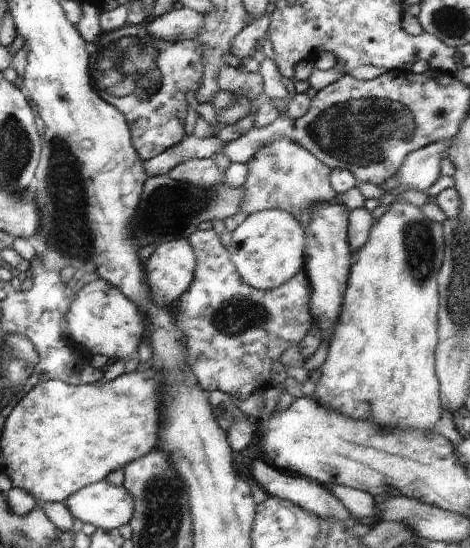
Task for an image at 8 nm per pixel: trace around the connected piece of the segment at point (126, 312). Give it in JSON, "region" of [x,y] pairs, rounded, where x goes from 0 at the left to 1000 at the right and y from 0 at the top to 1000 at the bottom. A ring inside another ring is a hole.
{"region":[[[217,507],[166,527],[145,562],[140,589],[153,611],[151,620],[168,635],[191,648],[226,648],[251,657],[291,641],[309,600],[306,577],[294,560],[255,527]]]}

